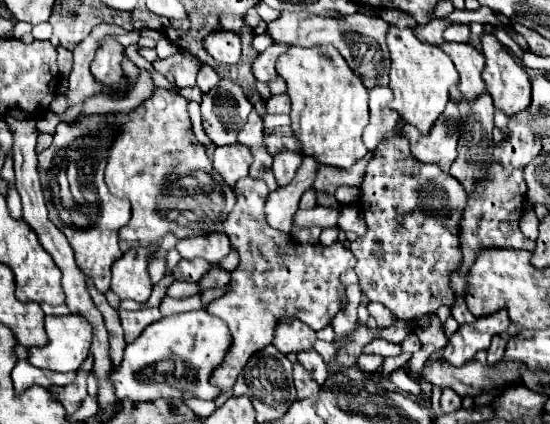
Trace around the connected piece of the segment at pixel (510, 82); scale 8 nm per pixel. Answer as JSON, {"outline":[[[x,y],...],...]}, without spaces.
{"outline":[[[484,24],[482,32],[482,48],[486,56],[486,66],[482,72],[482,78],[486,82],[486,90],[490,92],[494,106],[504,110],[508,116],[512,116],[518,110],[524,110],[530,104],[530,80],[524,68],[514,60],[514,56],[508,52],[508,48],[494,36],[496,28],[492,24]]]}

